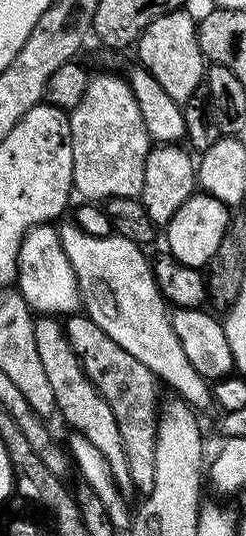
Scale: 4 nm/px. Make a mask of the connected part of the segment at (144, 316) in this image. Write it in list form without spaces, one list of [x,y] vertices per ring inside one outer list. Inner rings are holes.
[[[73,223],[61,226],[58,234],[68,255],[68,263],[72,263],[72,271],[78,280],[78,292],[86,316],[94,320],[96,327],[100,327],[100,331],[104,331],[108,339],[120,343],[120,347],[124,347],[128,355],[140,359],[140,363],[151,369],[159,382],[166,384],[167,381],[178,392],[175,394],[190,404],[191,409],[203,411],[202,409],[212,405],[211,382],[207,381],[204,375],[200,375],[200,371],[192,365],[188,355],[184,353],[184,347],[180,345],[180,339],[176,337],[176,331],[170,322],[171,310],[168,308],[168,302],[162,297],[162,292],[158,290],[151,258],[146,258],[147,250],[132,243],[132,239],[124,239],[117,235],[93,237],[80,231]]]

